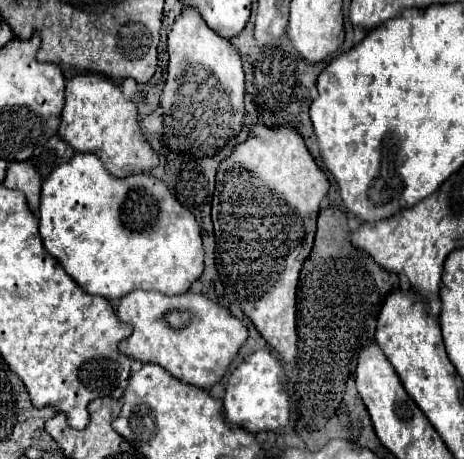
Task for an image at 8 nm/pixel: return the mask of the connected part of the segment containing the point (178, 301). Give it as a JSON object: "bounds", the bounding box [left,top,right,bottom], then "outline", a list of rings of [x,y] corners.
{"bounds":[117,291,249,389],"outline":[[[131,291],[119,301],[117,317],[133,325],[131,337],[119,343],[121,353],[143,363],[157,363],[179,381],[201,389],[209,389],[227,373],[239,347],[249,337],[243,321],[209,297],[191,291],[173,297],[157,291]]]}

